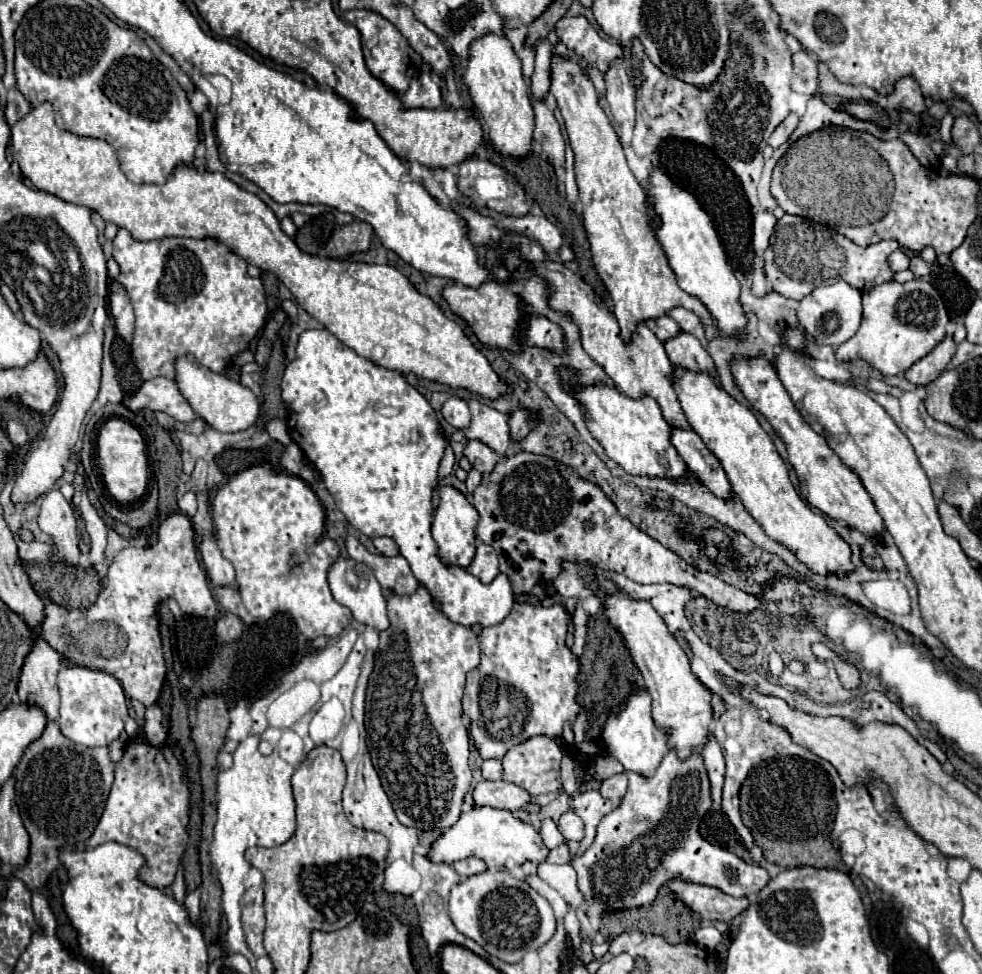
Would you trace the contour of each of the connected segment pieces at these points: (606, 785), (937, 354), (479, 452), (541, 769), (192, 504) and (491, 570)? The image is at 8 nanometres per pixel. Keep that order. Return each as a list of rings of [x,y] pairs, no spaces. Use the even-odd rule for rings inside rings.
[[[616,774],[616,776],[610,776],[606,780],[602,780],[600,784],[600,794],[608,800],[616,800],[620,802],[626,794],[626,786],[628,786],[628,778],[626,774]]]
[[[946,336],[928,356],[918,360],[914,366],[910,366],[904,372],[906,380],[916,384],[916,386],[930,384],[932,380],[936,380],[944,372],[946,364],[954,356],[954,352],[956,352],[956,342],[952,340],[952,336]]]
[[[470,440],[466,444],[466,448],[464,448],[464,456],[470,460],[472,468],[480,470],[482,474],[492,472],[492,468],[500,460],[500,456],[496,452],[492,452],[492,448],[488,448],[486,444],[482,444],[480,440]]]
[[[534,736],[530,740],[510,748],[508,754],[502,758],[504,780],[524,788],[532,796],[546,794],[546,792],[558,792],[560,790],[560,758],[562,758],[562,750],[552,738]]]
[[[186,492],[186,494],[178,500],[180,512],[186,514],[186,516],[190,516],[190,518],[196,514],[196,504],[198,504],[198,500],[196,500],[196,494],[194,494],[194,492]]]
[[[478,542],[476,546],[476,556],[472,564],[466,568],[472,576],[476,576],[480,582],[490,584],[498,576],[498,560],[496,560],[496,550],[484,542]]]

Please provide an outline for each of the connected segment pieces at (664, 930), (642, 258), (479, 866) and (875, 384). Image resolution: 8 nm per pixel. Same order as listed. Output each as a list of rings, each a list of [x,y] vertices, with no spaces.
[[[662,886],[654,906],[650,906],[650,908],[636,908],[636,910],[624,910],[624,912],[612,912],[612,914],[604,916],[602,926],[600,926],[600,934],[602,934],[602,938],[606,942],[612,942],[618,934],[632,932],[634,928],[638,928],[642,934],[658,934],[658,936],[662,936],[670,944],[680,944],[680,942],[690,942],[692,940],[692,934],[694,934],[696,926],[698,926],[698,916],[694,912],[690,912],[690,908],[686,908],[672,894],[672,890]]]
[[[552,56],[550,94],[556,98],[562,110],[568,140],[576,156],[576,182],[580,188],[580,202],[584,204],[582,218],[588,242],[592,246],[592,262],[606,290],[610,292],[622,340],[628,344],[640,322],[666,316],[666,312],[678,306],[696,310],[710,328],[712,320],[704,304],[700,304],[700,300],[694,296],[688,296],[688,292],[676,284],[676,276],[668,266],[656,234],[652,232],[652,224],[656,224],[652,202],[628,168],[624,148],[620,146],[610,120],[600,108],[598,94],[584,70],[568,58]]]
[[[470,856],[470,858],[466,858],[466,860],[456,862],[454,868],[456,868],[456,872],[462,874],[462,876],[474,876],[474,874],[484,872],[484,870],[486,870],[486,864],[484,864],[484,860],[480,860],[480,858],[476,858],[476,856]]]
[[[872,380],[866,388],[868,388],[868,390],[872,390],[872,392],[886,392],[886,394],[892,394],[892,396],[902,396],[902,390],[892,388],[892,386],[884,384],[882,380]]]

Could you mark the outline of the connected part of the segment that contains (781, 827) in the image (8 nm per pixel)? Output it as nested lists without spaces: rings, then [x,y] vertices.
[[[802,758],[762,762],[740,788],[740,812],[768,862],[784,868],[838,868],[838,850],[830,838],[836,816],[834,786],[820,764]]]

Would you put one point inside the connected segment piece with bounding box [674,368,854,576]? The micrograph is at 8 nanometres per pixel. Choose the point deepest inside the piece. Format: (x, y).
(759, 477)

